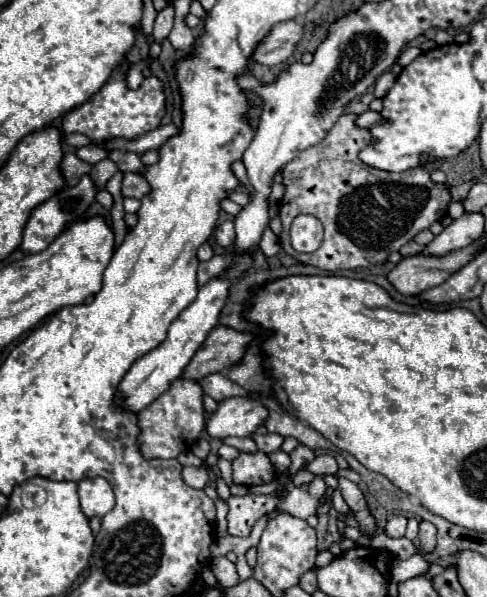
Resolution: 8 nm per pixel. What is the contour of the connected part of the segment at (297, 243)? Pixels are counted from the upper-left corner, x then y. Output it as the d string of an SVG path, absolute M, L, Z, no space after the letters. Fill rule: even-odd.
M298 215L290 229L292 247L300 253L312 253L320 247L322 233L324 227L320 221L306 221L306 215Z

